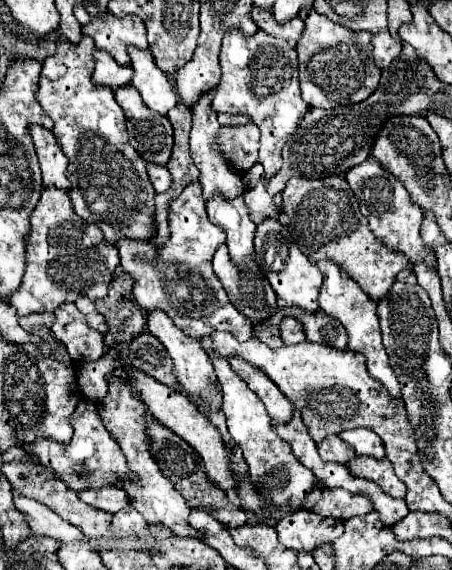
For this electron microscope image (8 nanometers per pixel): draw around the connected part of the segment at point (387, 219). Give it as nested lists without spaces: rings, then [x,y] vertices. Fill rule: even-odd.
[[[368,156],[362,164],[350,168],[346,180],[360,204],[360,212],[368,218],[370,230],[380,242],[384,242],[390,250],[404,252],[410,260],[410,266],[416,262],[426,262],[430,266],[436,266],[434,252],[428,246],[424,246],[420,238],[420,224],[424,218],[422,208],[410,200],[410,194],[406,192],[402,182],[398,182],[384,166],[378,166],[378,160],[374,156]]]

